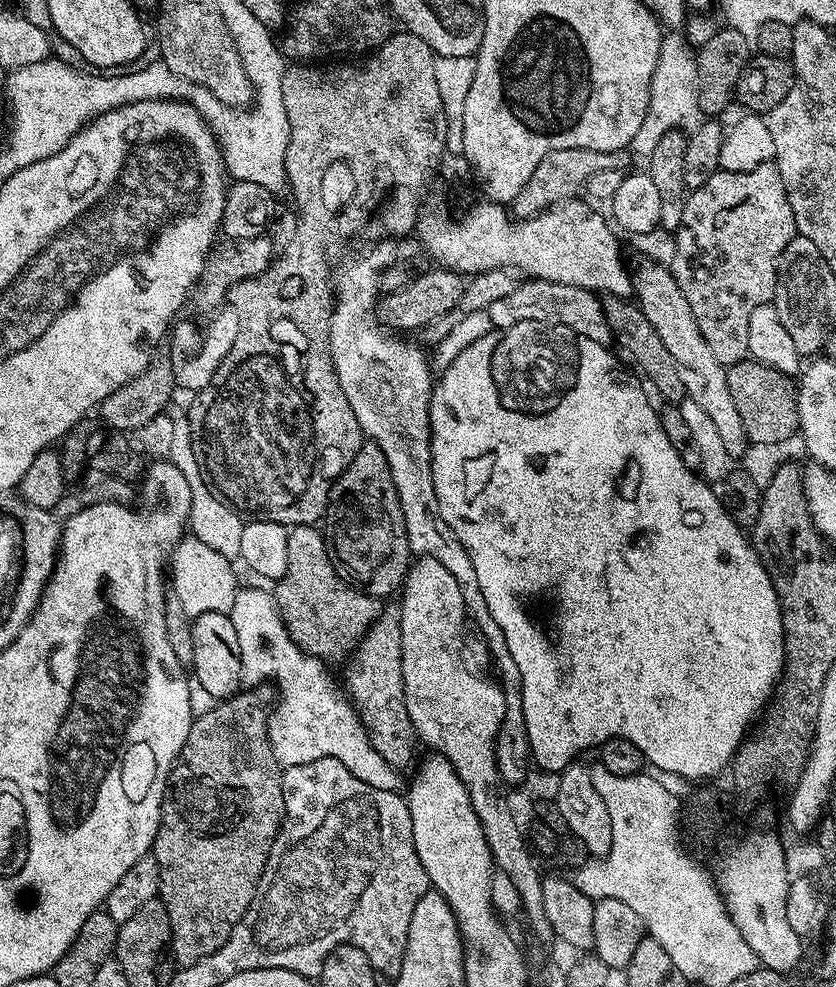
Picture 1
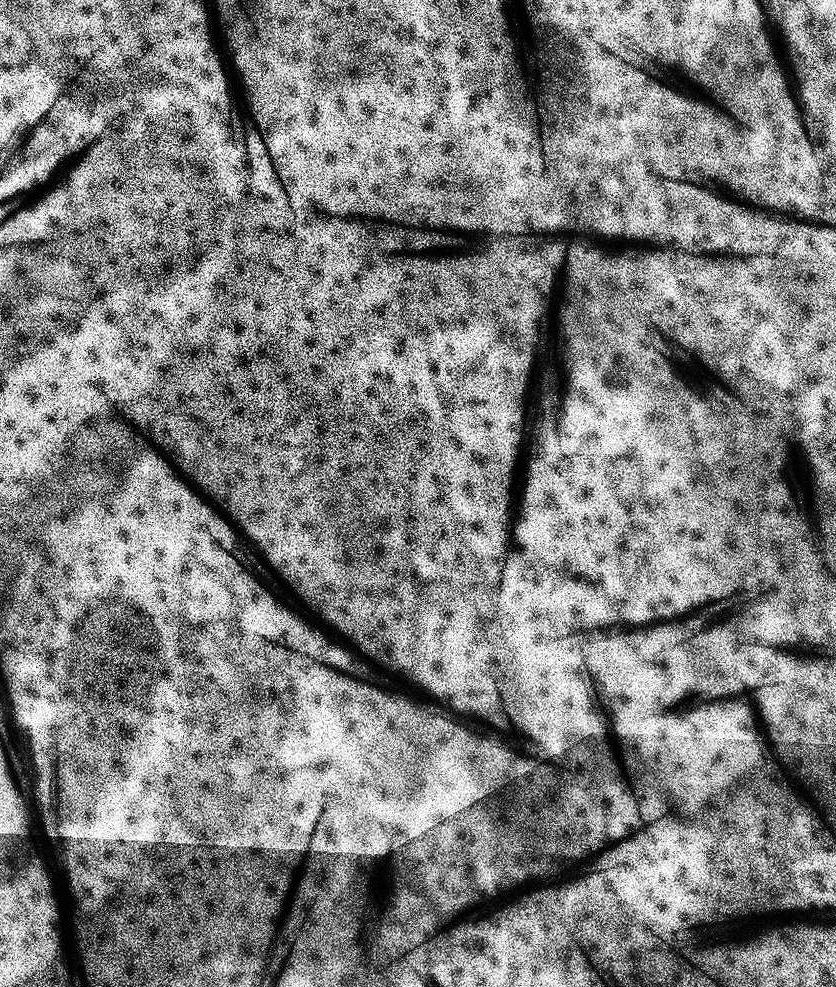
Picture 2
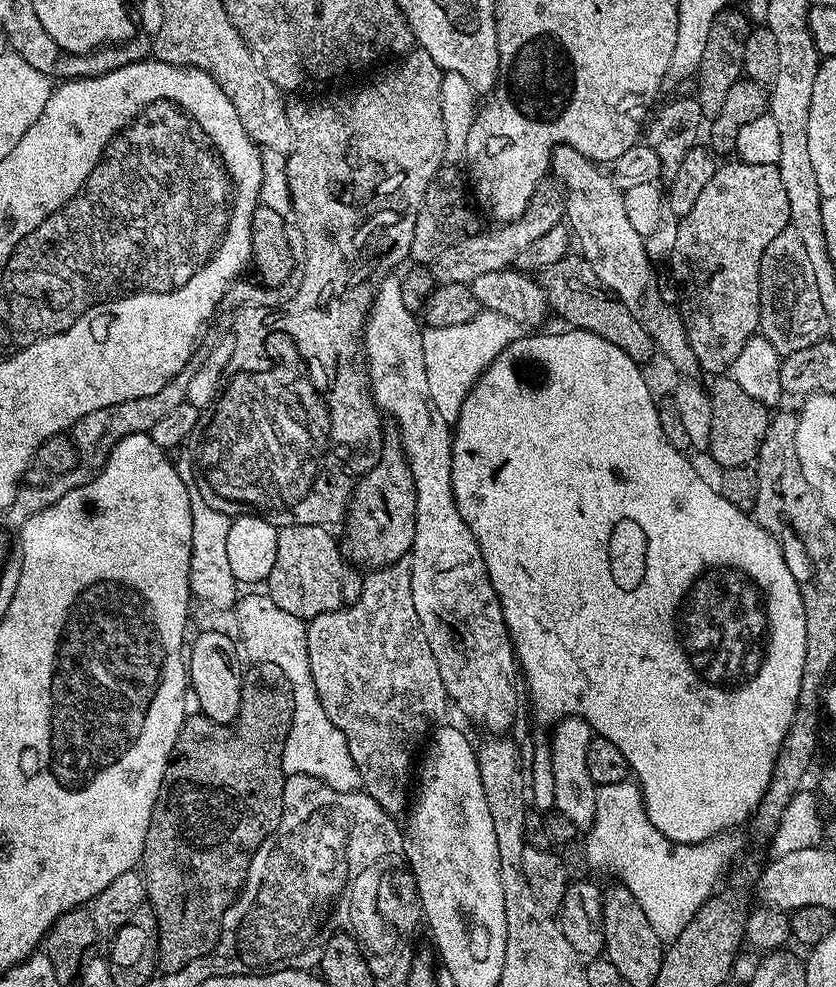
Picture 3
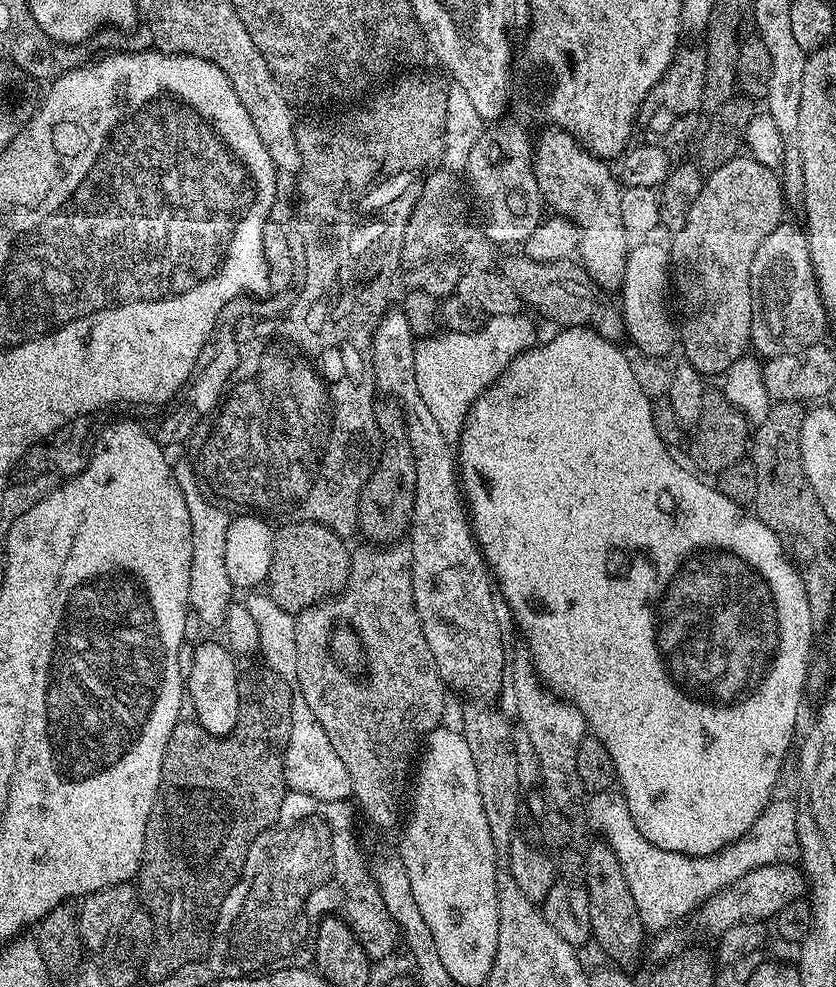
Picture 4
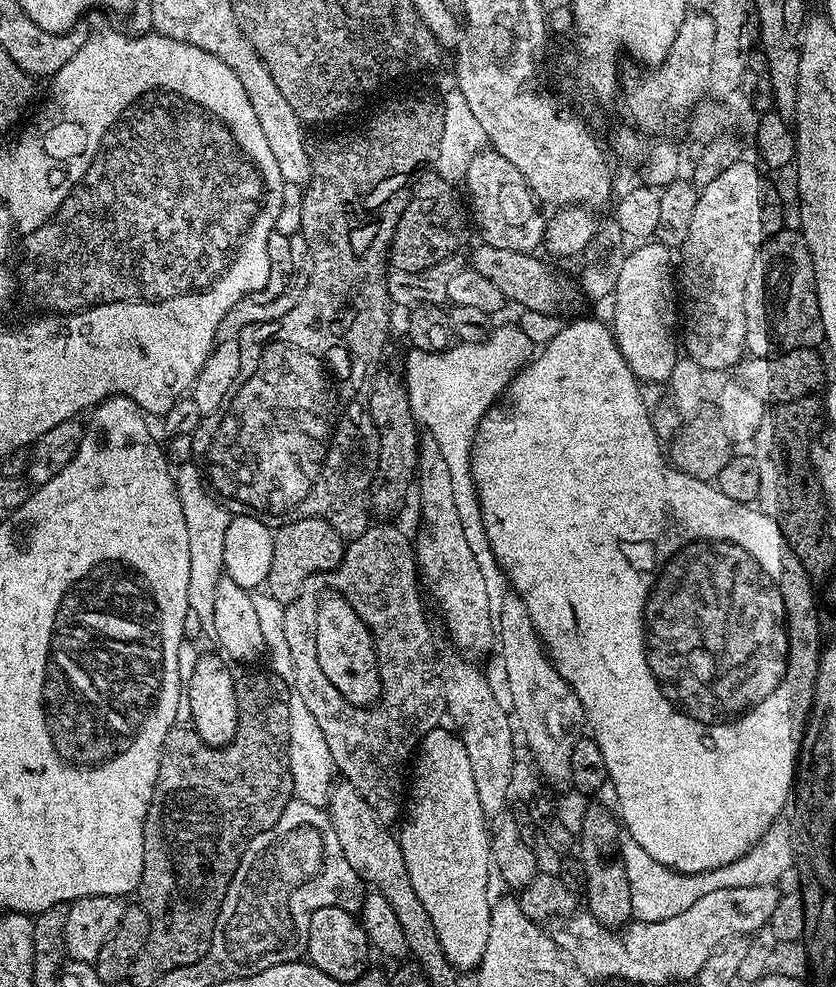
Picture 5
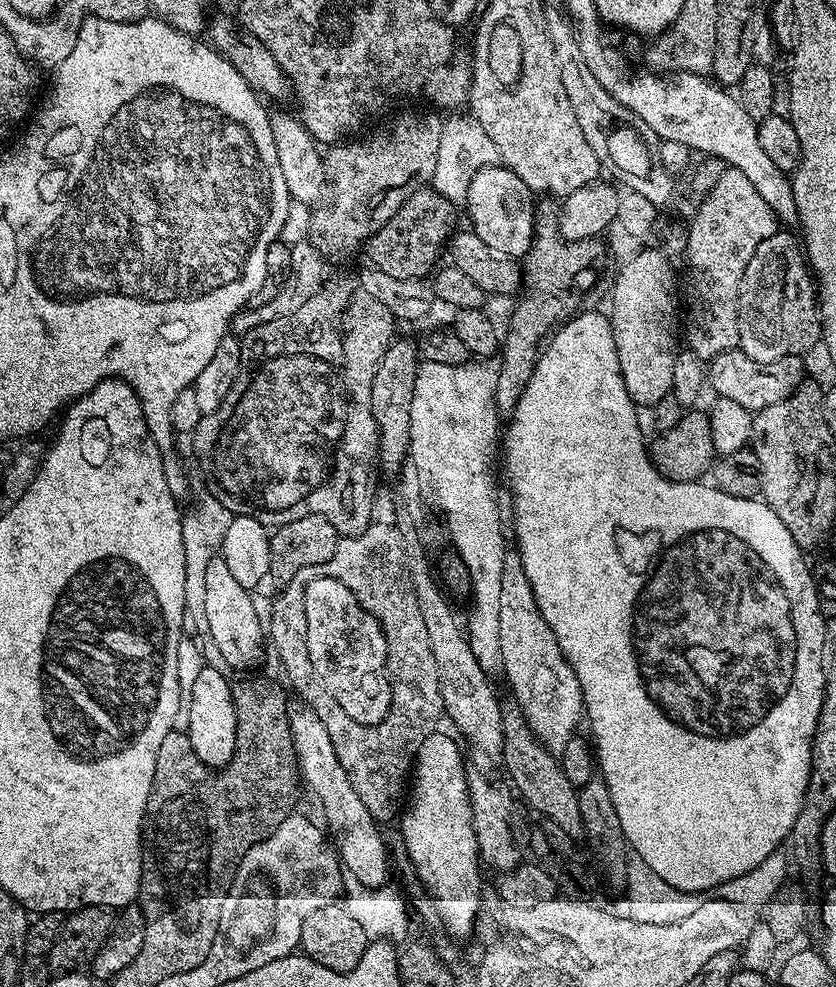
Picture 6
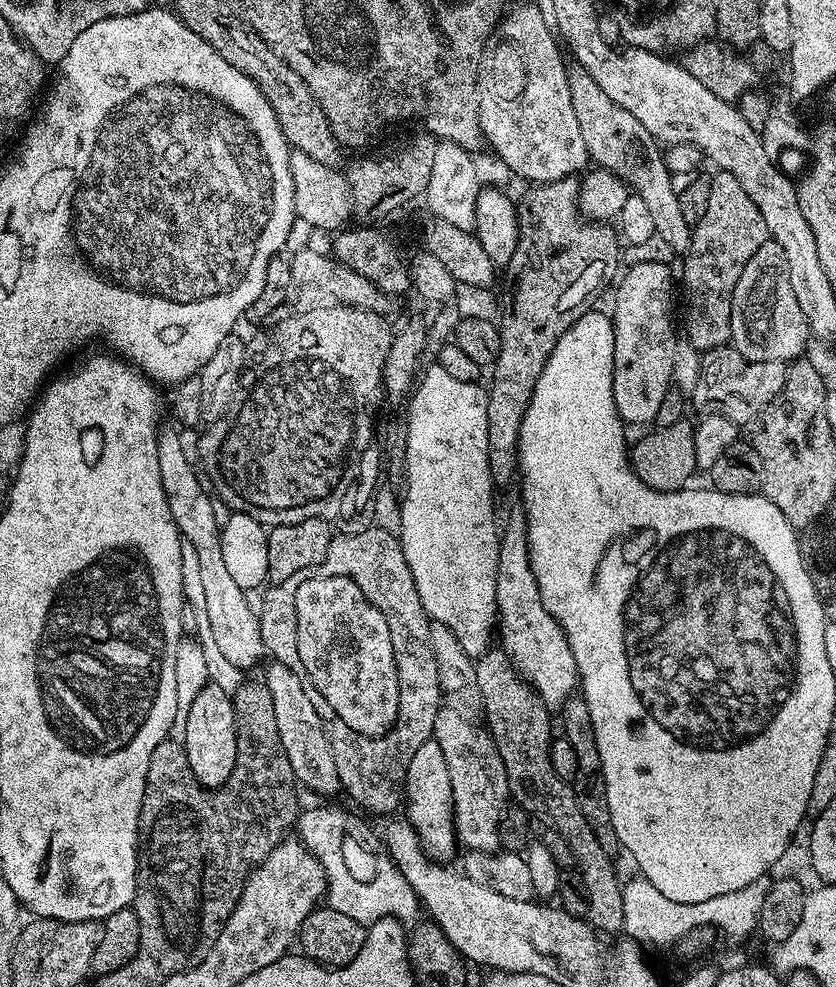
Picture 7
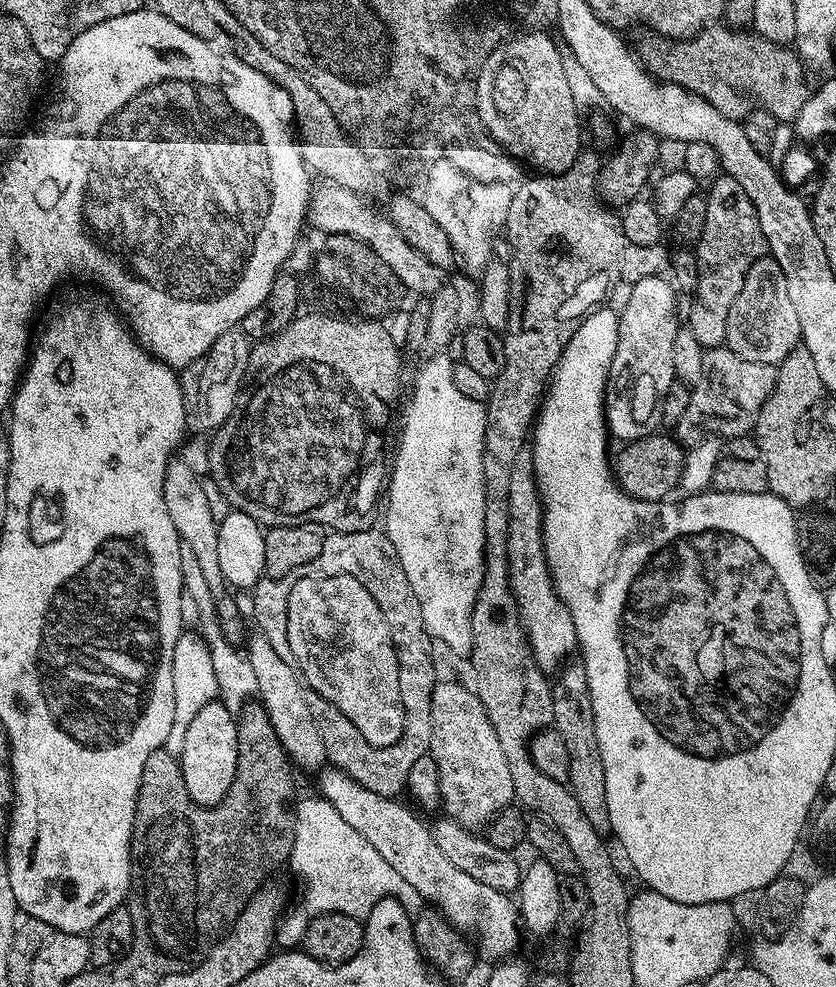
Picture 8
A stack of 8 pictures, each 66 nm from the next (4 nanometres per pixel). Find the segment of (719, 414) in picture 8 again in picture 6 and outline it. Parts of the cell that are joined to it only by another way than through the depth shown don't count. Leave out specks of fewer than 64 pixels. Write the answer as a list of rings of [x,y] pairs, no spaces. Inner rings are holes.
[[[722,350],[719,355],[711,357],[706,368],[706,380],[719,399],[738,402],[738,406],[755,414],[794,394],[794,390],[806,376],[804,362],[799,356],[778,358],[774,362],[754,362],[754,358],[750,358],[745,352]]]

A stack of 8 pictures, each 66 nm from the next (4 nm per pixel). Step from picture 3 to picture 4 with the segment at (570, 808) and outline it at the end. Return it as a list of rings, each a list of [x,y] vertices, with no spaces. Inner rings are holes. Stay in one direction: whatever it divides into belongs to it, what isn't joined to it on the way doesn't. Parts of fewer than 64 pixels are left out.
[[[520,650],[516,657],[511,657],[510,686],[516,699],[515,719],[520,720],[525,734],[528,735],[528,744],[536,755],[536,764],[540,767],[541,778],[544,779],[542,792],[556,804],[557,809],[571,810],[586,796],[582,780],[578,776],[578,748],[590,732],[586,718],[576,709],[576,705],[569,700],[560,699],[541,680],[527,651]]]

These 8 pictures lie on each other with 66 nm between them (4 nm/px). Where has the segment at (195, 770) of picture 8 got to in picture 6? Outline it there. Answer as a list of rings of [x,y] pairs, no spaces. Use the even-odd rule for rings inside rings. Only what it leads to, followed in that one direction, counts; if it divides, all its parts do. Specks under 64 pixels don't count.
[[[204,666],[192,680],[192,693],[186,696],[186,731],[194,752],[206,767],[225,768],[236,749],[236,703],[232,697],[233,681],[216,668]]]

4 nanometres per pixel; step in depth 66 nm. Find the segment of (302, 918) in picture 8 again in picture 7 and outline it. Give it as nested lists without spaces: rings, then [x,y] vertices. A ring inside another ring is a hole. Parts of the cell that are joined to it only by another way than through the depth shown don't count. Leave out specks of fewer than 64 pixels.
[[[332,808],[304,809],[297,817],[296,830],[301,843],[307,846],[320,861],[327,875],[327,905],[345,914],[348,918],[365,926],[381,920],[382,917],[394,917],[406,930],[410,930],[420,918],[420,903],[413,887],[386,856],[379,857],[376,872],[371,881],[359,882],[344,865],[343,842],[347,835],[346,820],[342,813]]]

